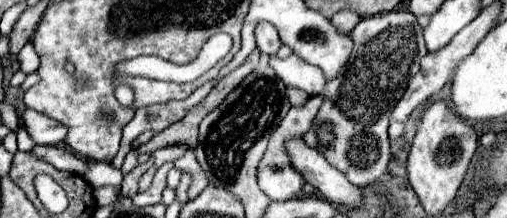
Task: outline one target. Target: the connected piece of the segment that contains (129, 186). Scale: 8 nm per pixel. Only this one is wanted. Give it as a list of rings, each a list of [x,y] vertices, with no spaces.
[[[150,157],[144,165],[138,165],[138,167],[132,169],[128,175],[124,175],[124,181],[122,181],[122,195],[134,197],[134,195],[138,193],[138,179],[140,179],[140,175],[146,173],[152,165],[154,165],[154,159]]]

